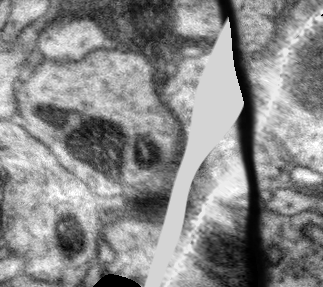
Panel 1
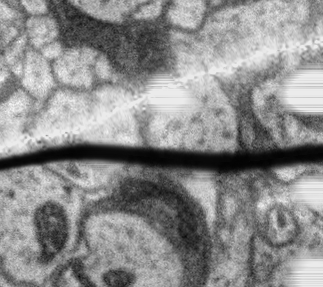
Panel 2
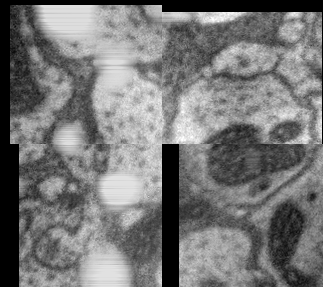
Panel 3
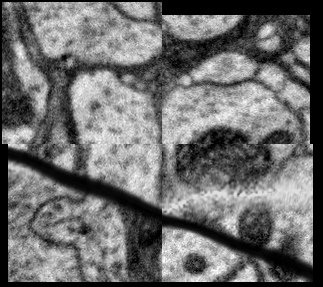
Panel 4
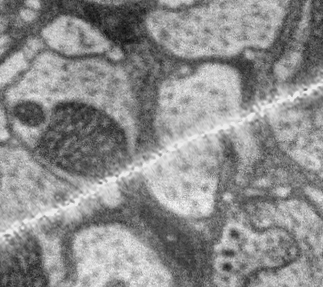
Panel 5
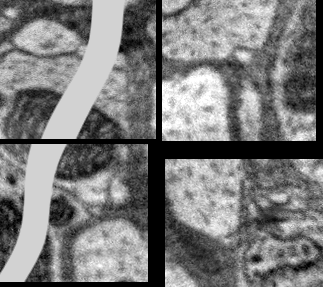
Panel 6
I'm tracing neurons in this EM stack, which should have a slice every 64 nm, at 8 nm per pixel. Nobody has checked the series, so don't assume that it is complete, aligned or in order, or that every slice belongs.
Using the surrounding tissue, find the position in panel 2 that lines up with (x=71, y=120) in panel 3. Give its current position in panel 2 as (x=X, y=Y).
(x=258, y=142)

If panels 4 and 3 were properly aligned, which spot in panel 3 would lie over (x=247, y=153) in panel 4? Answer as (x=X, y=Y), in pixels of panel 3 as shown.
(x=288, y=144)

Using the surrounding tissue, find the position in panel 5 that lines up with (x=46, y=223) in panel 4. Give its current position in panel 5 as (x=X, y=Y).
(x=287, y=251)

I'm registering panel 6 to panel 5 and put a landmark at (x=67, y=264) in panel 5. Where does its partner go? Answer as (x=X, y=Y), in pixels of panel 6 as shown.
(x=74, y=265)

